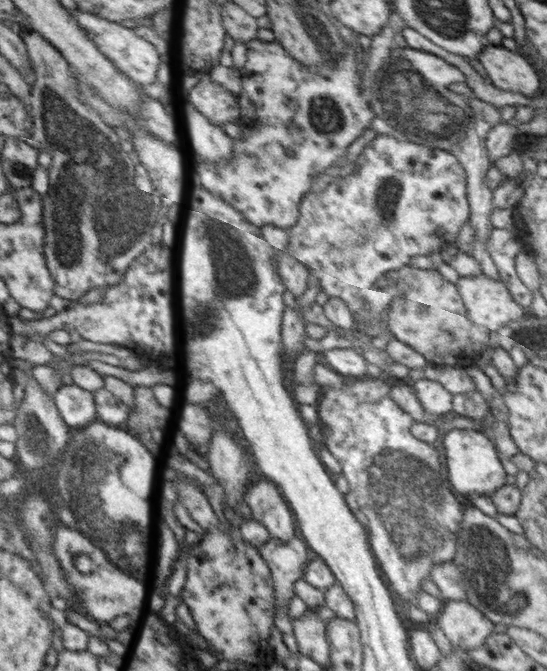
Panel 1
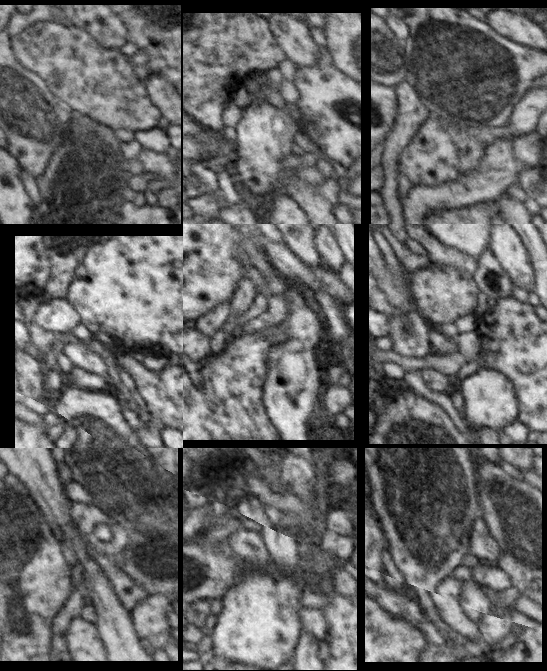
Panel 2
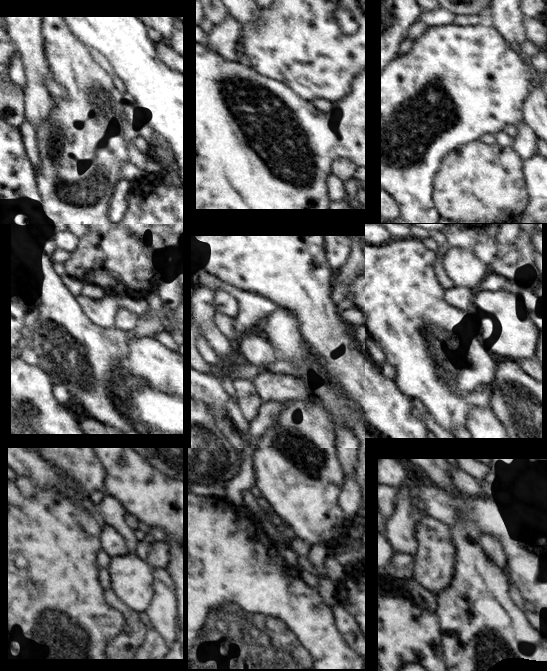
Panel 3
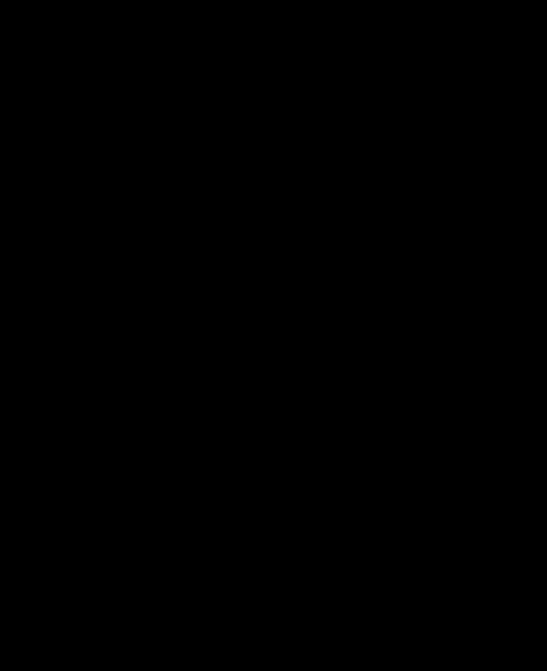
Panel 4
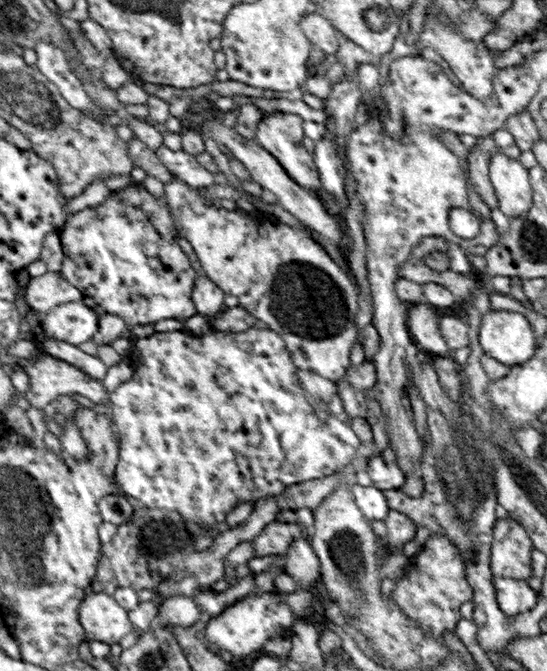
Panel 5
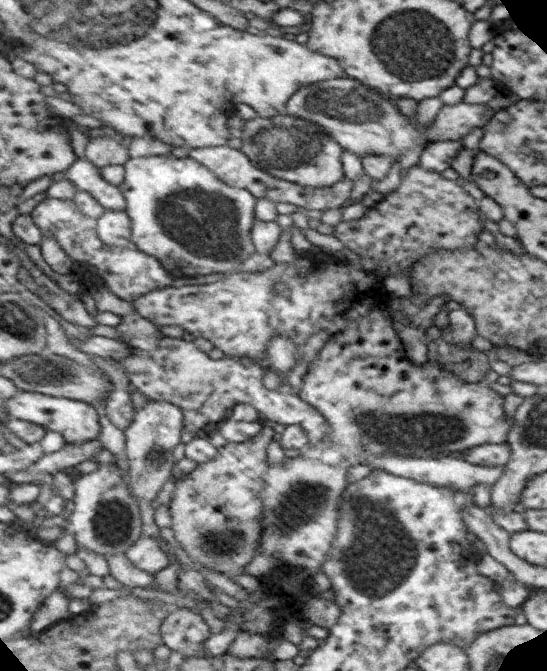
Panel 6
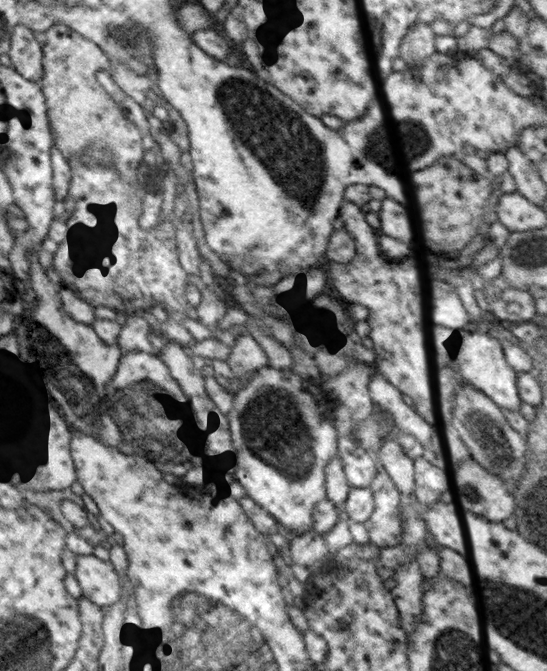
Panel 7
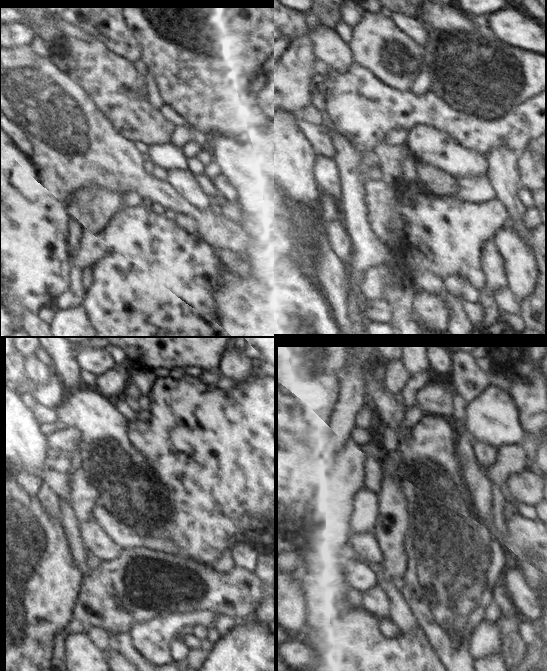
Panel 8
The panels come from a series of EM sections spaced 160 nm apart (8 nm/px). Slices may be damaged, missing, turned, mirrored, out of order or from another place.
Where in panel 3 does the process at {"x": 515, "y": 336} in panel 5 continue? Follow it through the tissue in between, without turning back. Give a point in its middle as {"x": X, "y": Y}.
{"x": 506, "y": 326}

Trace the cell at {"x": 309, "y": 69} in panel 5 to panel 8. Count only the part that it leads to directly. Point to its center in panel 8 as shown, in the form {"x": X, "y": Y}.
{"x": 288, "y": 84}

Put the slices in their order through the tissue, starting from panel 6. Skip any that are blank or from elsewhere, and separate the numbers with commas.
6, 7, 3, 1, 2, 8, 5

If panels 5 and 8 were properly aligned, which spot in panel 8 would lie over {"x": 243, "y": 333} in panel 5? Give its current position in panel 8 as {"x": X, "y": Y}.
{"x": 259, "y": 388}

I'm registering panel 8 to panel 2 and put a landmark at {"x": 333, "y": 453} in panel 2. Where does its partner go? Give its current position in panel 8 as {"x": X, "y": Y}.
{"x": 365, "y": 487}

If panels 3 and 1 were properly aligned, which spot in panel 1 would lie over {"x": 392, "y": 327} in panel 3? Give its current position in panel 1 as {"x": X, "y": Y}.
{"x": 352, "y": 457}

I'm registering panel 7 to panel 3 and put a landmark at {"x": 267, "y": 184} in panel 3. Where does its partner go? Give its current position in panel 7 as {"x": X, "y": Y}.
{"x": 264, "y": 197}

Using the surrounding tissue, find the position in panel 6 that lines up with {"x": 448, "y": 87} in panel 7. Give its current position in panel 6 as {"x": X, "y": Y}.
{"x": 287, "y": 604}

